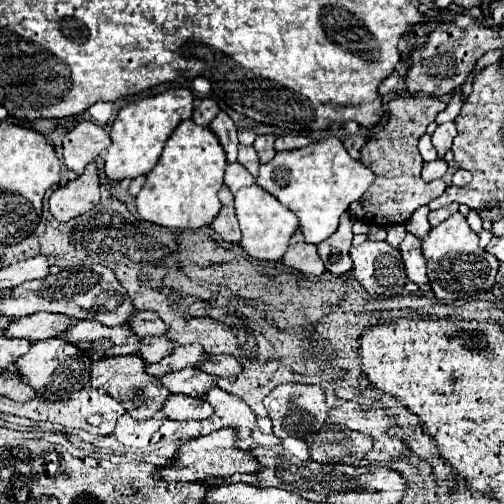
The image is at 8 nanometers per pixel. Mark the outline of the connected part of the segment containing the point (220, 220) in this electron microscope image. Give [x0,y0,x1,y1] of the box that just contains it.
[211,186,241,244]

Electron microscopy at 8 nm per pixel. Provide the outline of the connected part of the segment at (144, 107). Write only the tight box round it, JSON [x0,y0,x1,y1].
[105,88,193,182]

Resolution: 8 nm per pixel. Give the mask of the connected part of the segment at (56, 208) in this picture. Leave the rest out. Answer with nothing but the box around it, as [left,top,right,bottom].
[51,164,99,222]

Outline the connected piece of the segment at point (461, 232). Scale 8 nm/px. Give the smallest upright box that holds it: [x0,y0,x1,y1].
[421,212,499,304]

